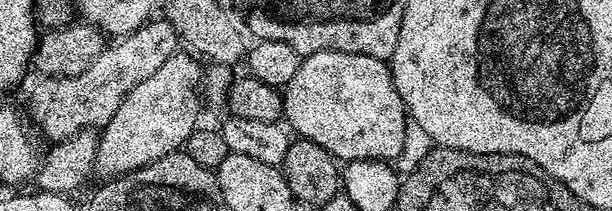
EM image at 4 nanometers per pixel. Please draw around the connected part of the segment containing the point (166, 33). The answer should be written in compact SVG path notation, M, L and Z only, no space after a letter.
M153 18L137 32L109 43L94 62L77 76L50 76L41 79L41 84L32 92L27 115L31 123L40 127L48 142L65 140L85 130L100 130L114 118L114 110L122 106L122 98L138 86L138 82L150 78L166 58L177 51L178 37L165 18Z

